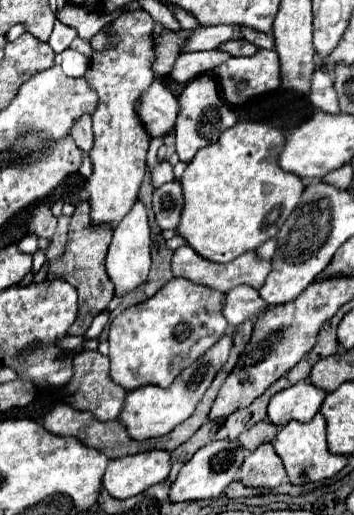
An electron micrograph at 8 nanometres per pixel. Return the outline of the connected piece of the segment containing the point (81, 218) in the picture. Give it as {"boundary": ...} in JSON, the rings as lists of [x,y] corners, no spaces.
{"boundary":[[[80,203],[72,215],[70,221],[70,231],[68,231],[68,245],[66,251],[58,257],[58,261],[50,261],[48,263],[48,273],[46,279],[62,279],[68,281],[70,285],[74,285],[78,289],[78,297],[80,297],[80,307],[78,307],[78,317],[76,321],[70,325],[68,335],[78,335],[82,337],[86,333],[86,329],[90,327],[92,319],[106,309],[106,305],[112,299],[112,283],[108,281],[106,269],[104,269],[104,257],[108,251],[112,239],[112,231],[106,227],[92,227],[90,225],[90,205],[88,203]]]}

